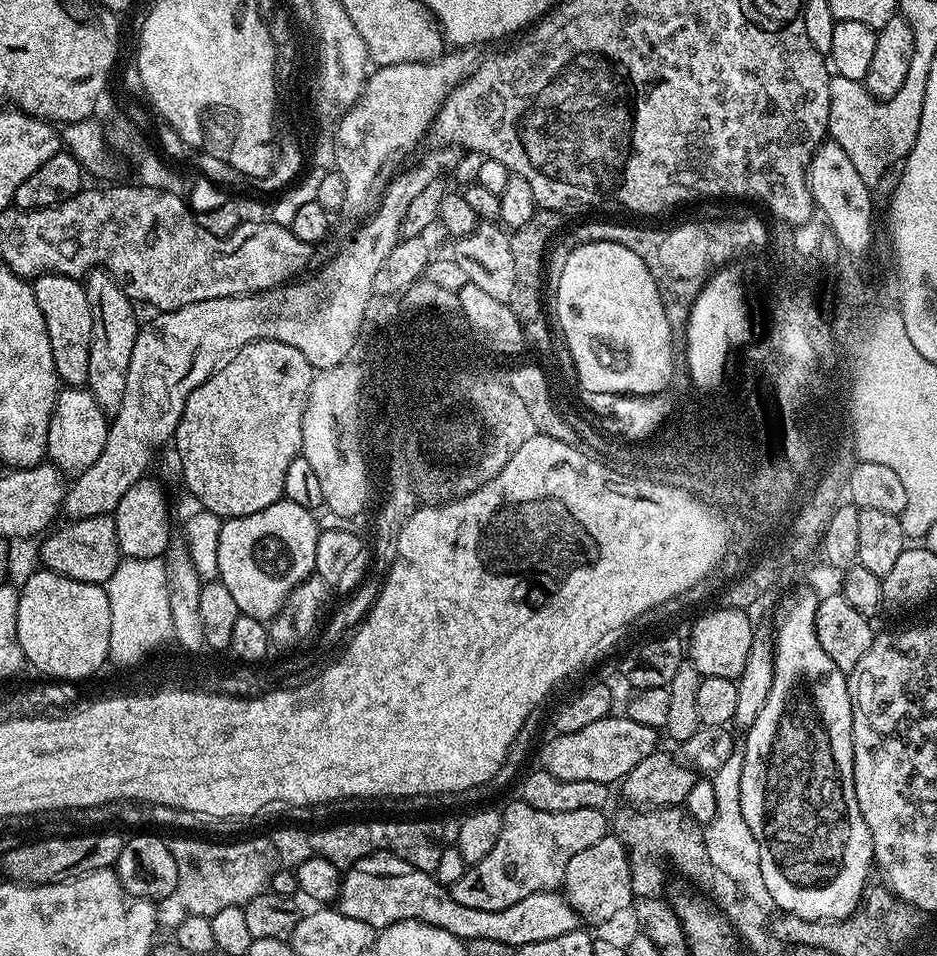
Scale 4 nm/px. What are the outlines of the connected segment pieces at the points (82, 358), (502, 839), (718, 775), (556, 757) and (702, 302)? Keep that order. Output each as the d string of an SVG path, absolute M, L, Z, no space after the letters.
M47 272L31 281L34 298L38 298L38 310L46 318L46 334L50 334L50 350L54 354L54 366L61 381L68 386L84 386L90 374L90 344L94 330L94 318L90 302L86 302L86 290L77 277Z
M522 799L513 800L513 804L502 808L502 834L498 834L494 850L490 850L482 862L468 867L466 874L450 885L454 902L462 902L462 906L471 906L474 910L506 910L506 906L514 906L514 902L522 902L522 898L530 898L530 894L557 891L563 885L570 858L609 835L610 820L601 810L569 810L566 814L549 814L547 810L534 810L534 806L526 806Z
M734 750L730 758L726 760L725 765L720 766L719 770L713 773L711 777L714 786L714 798L717 799L717 809L714 818L711 819L708 825L705 825L705 844L712 864L718 870L724 872L727 879L739 885L744 893L750 896L768 914L775 909L775 904L762 877L760 847L742 814L741 782L743 761L743 751Z
M610 714L598 722L590 722L590 726L586 726L583 730L574 730L574 734L553 736L543 745L545 748L540 752L539 763L550 774L554 774L554 778L562 778L566 782L602 782L612 786L615 785L615 780L616 783L623 781L624 776L630 774L630 770L634 770L634 766L638 766L638 762L642 762L642 758L657 751L658 732L650 726L642 726L642 722L628 719L627 715L616 715Z
M740 260L717 267L689 305L690 312L684 332L686 374L694 374L693 378L689 380L696 380L696 384L702 388L706 388L706 374L714 376L714 370L718 370L718 366L720 366L720 346L742 342L748 336L748 320L746 320L746 312L742 306L742 288L740 288L740 276L738 276L742 272L744 272L744 268L742 268Z

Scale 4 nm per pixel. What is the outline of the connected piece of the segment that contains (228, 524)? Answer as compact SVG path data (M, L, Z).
M282 498L266 510L249 516L225 519L218 534L218 550L214 554L220 571L219 583L230 590L238 610L250 618L268 622L277 616L291 592L316 571L316 551L321 525L316 525L313 509L298 506Z

